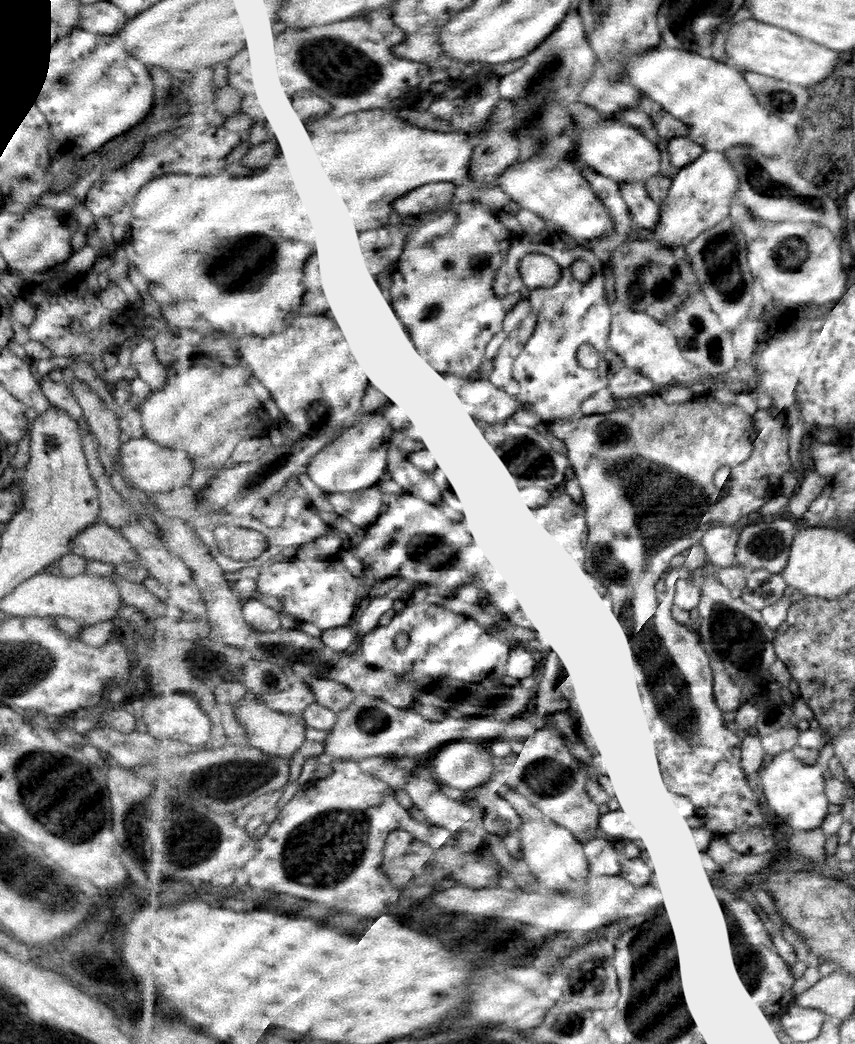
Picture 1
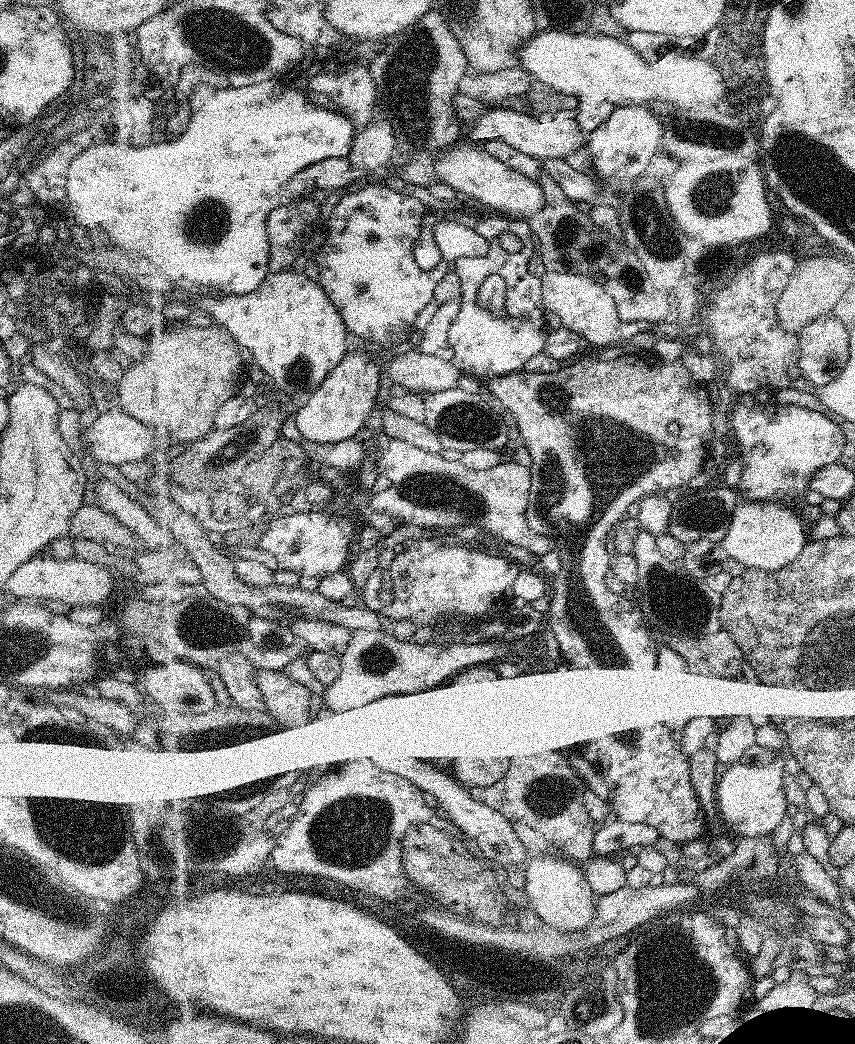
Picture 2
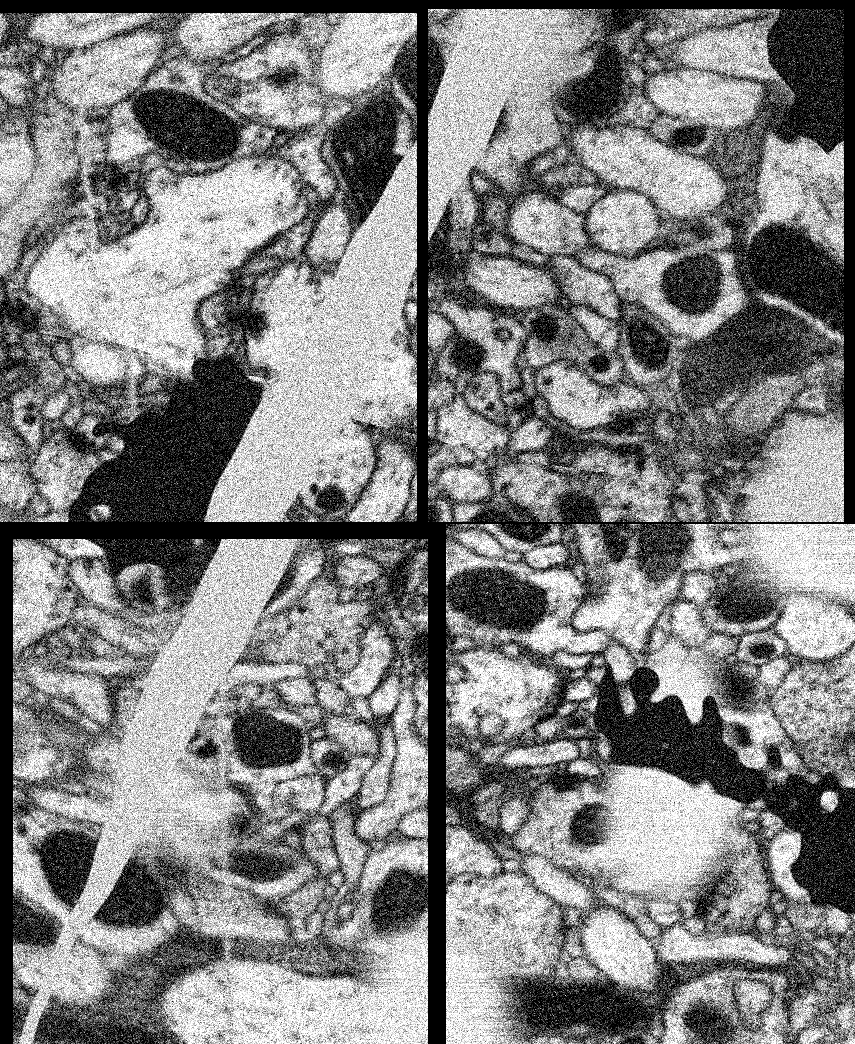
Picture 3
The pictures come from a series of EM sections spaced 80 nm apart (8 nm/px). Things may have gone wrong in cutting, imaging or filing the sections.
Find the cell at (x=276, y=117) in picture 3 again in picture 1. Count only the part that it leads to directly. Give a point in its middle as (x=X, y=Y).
(x=425, y=14)

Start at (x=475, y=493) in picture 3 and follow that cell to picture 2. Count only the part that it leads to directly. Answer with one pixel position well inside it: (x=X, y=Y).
(x=432, y=374)

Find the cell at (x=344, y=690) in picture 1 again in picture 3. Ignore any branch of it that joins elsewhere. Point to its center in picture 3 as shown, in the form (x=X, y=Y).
(x=356, y=736)

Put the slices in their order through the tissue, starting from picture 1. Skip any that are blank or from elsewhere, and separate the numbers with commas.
1, 2, 3

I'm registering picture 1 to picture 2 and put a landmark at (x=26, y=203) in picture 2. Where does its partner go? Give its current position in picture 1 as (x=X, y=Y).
(x=89, y=227)

